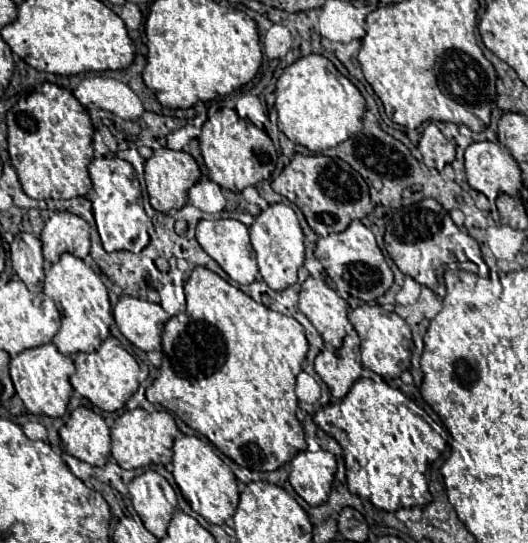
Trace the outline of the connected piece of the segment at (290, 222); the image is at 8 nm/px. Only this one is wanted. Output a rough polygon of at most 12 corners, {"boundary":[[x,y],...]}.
{"boundary":[[282,203],[250,227],[266,285],[296,283],[304,263],[304,233]]}

